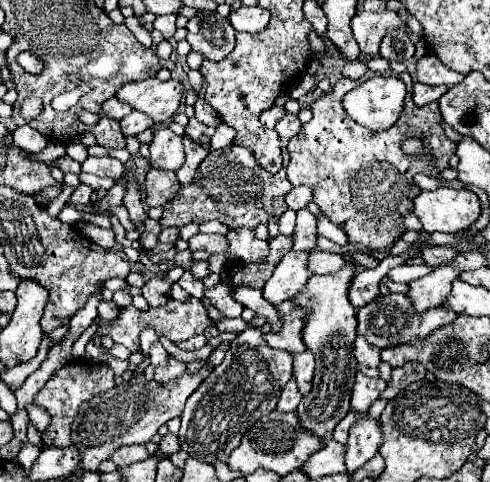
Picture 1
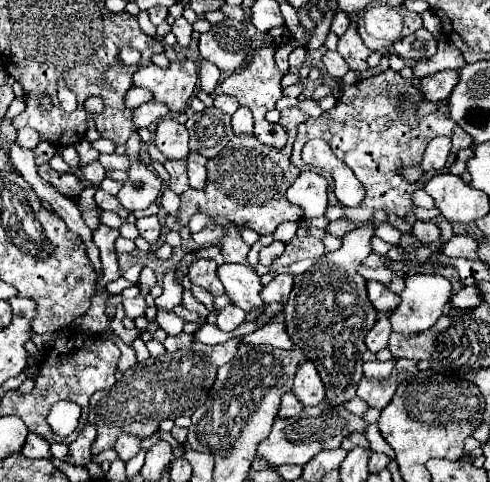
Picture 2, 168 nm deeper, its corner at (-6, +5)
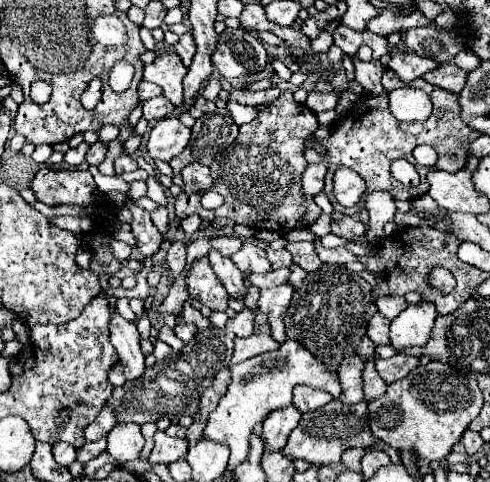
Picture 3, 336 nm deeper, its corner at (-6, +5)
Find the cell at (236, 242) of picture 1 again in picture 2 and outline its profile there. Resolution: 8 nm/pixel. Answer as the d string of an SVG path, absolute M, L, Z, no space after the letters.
M272 242L272 244L264 246L264 248L260 250L260 264L262 264L262 266L270 266L270 264L282 254L284 246L286 246L284 242Z

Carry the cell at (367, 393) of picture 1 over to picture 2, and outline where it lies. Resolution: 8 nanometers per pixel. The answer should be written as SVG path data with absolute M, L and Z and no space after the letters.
M378 360L366 362L364 364L364 378L368 378L368 380L384 380L384 378L390 376L392 368L394 368L394 360L390 360L390 362L378 362Z

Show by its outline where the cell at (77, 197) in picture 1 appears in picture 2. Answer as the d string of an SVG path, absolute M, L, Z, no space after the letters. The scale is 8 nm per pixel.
M96 160L96 162L92 162L90 166L86 166L86 168L82 170L82 176L84 176L84 180L86 180L88 186L100 186L100 182L106 178L106 170L104 170L102 164Z

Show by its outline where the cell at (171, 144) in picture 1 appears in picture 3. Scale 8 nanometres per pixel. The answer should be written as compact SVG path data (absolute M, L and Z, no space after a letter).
M170 116L170 118L158 120L150 130L148 154L154 160L170 162L186 148L188 140L190 140L190 128L186 128L178 118Z

